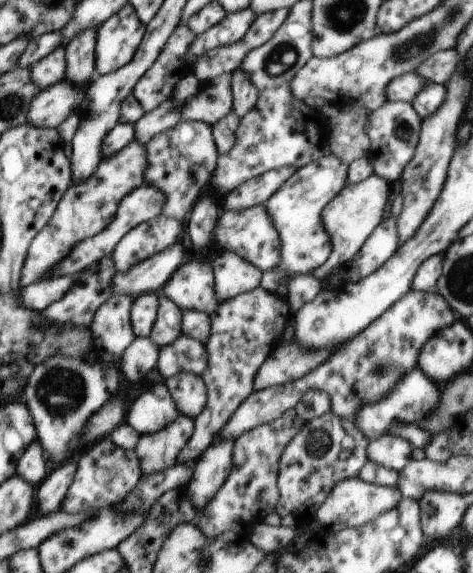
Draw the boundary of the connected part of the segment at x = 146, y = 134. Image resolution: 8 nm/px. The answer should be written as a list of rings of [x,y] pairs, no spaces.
[[[173,98],[166,99],[153,111],[145,112],[145,115],[134,123],[134,140],[144,146],[155,136],[173,129],[183,121],[180,115],[183,107],[177,106]]]

